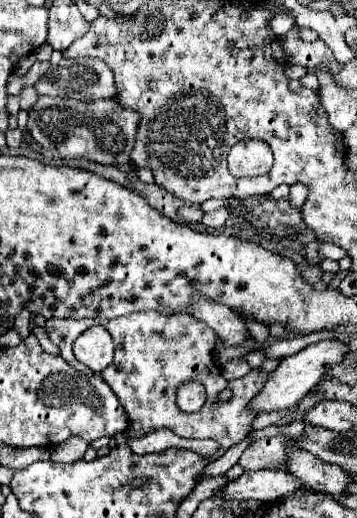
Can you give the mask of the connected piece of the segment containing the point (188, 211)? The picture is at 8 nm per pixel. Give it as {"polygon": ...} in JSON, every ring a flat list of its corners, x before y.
{"polygon":[[184,206,179,209,179,215,190,224,197,224,203,217,204,211,197,206]]}

